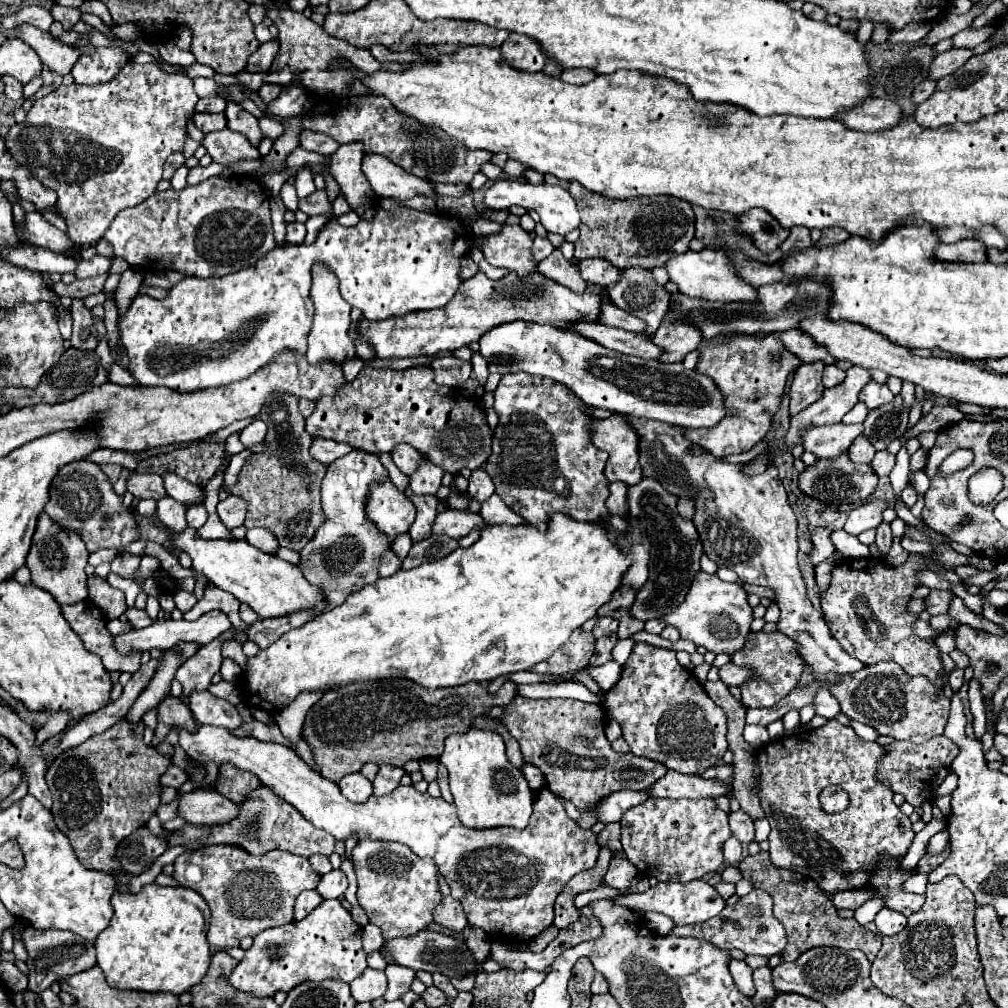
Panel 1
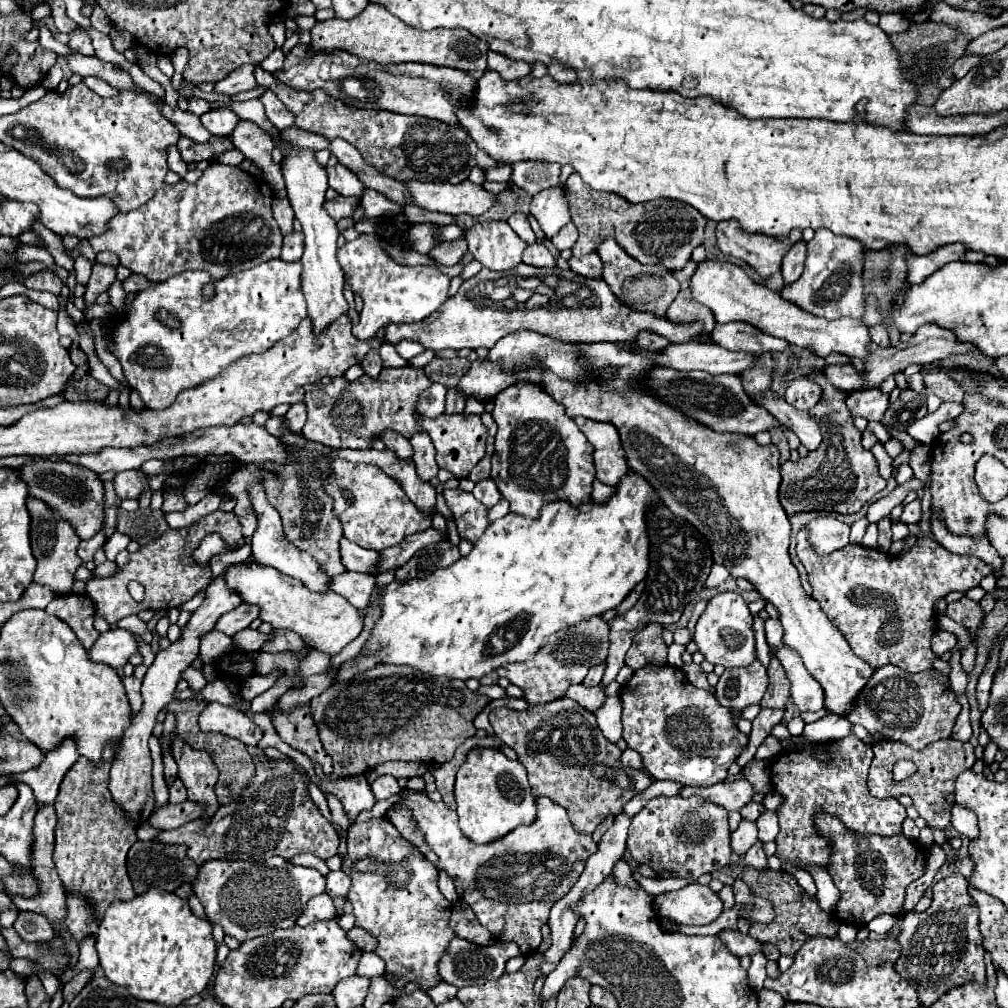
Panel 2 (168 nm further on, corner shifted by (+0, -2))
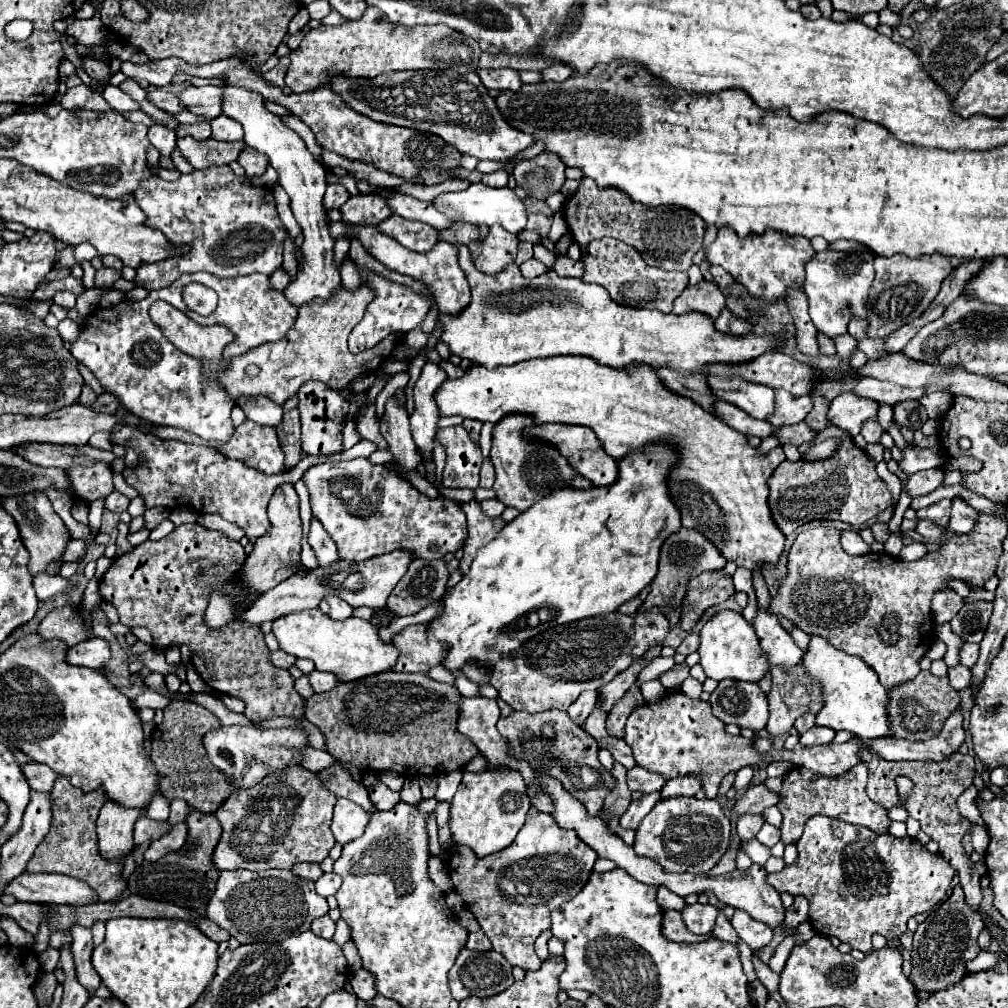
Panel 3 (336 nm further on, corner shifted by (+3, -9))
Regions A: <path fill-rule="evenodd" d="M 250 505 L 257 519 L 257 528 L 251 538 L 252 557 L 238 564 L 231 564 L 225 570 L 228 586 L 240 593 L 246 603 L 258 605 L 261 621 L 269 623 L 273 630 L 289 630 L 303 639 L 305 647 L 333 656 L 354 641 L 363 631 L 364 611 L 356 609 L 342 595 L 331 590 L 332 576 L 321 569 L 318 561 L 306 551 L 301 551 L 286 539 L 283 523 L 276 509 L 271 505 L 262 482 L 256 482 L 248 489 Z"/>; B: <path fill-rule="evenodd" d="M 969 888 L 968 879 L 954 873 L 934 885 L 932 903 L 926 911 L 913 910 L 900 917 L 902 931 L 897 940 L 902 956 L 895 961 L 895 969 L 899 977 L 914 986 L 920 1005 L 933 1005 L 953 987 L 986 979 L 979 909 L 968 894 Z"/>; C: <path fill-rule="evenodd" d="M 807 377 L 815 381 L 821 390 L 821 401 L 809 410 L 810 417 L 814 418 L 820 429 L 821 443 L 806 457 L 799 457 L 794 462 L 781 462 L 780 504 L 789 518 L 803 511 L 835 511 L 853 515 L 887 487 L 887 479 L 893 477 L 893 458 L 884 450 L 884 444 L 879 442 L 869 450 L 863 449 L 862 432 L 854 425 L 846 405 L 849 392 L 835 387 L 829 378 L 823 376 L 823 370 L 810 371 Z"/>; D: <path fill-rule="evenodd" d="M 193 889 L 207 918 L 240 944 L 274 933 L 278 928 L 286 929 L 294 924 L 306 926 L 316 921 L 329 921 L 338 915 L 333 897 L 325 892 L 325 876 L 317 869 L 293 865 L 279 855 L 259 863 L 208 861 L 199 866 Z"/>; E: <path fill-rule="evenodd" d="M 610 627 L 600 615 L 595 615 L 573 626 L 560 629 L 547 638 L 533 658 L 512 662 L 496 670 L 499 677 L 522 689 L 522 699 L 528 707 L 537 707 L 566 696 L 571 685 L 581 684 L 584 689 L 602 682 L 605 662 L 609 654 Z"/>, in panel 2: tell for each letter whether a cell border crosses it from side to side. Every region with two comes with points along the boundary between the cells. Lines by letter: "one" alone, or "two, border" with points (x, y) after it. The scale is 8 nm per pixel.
A: two, border (250, 559), (272, 566), (288, 576), (293, 576), (307, 588), (316, 592), (330, 590)
B: one
C: two, border (869, 449), (878, 465), (878, 472), (886, 480)
D: two, border (324, 892), (316, 894), (305, 905), (300, 916), (295, 921), (296, 923)
E: two, border (604, 664), (592, 666), (583, 677), (581, 683)

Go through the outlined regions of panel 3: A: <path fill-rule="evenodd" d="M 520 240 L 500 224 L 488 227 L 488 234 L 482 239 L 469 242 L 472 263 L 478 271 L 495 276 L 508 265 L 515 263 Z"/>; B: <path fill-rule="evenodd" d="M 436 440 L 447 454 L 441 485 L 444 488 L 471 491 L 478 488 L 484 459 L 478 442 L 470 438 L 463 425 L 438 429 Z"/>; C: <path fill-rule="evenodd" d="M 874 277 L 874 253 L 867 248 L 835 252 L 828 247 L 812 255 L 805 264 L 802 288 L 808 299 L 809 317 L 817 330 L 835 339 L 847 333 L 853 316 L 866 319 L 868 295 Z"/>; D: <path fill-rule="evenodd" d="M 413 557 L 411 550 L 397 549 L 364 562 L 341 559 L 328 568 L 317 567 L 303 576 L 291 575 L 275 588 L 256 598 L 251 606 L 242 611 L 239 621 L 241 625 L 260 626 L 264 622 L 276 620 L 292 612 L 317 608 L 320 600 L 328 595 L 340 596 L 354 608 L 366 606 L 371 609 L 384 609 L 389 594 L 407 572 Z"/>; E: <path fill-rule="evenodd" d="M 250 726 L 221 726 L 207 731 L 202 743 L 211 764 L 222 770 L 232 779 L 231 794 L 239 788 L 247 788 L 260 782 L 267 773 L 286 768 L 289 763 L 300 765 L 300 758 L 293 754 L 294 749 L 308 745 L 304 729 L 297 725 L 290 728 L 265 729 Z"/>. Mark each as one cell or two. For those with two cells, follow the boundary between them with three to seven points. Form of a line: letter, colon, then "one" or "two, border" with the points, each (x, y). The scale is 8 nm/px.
A: one
B: one
C: one
D: one
E: one

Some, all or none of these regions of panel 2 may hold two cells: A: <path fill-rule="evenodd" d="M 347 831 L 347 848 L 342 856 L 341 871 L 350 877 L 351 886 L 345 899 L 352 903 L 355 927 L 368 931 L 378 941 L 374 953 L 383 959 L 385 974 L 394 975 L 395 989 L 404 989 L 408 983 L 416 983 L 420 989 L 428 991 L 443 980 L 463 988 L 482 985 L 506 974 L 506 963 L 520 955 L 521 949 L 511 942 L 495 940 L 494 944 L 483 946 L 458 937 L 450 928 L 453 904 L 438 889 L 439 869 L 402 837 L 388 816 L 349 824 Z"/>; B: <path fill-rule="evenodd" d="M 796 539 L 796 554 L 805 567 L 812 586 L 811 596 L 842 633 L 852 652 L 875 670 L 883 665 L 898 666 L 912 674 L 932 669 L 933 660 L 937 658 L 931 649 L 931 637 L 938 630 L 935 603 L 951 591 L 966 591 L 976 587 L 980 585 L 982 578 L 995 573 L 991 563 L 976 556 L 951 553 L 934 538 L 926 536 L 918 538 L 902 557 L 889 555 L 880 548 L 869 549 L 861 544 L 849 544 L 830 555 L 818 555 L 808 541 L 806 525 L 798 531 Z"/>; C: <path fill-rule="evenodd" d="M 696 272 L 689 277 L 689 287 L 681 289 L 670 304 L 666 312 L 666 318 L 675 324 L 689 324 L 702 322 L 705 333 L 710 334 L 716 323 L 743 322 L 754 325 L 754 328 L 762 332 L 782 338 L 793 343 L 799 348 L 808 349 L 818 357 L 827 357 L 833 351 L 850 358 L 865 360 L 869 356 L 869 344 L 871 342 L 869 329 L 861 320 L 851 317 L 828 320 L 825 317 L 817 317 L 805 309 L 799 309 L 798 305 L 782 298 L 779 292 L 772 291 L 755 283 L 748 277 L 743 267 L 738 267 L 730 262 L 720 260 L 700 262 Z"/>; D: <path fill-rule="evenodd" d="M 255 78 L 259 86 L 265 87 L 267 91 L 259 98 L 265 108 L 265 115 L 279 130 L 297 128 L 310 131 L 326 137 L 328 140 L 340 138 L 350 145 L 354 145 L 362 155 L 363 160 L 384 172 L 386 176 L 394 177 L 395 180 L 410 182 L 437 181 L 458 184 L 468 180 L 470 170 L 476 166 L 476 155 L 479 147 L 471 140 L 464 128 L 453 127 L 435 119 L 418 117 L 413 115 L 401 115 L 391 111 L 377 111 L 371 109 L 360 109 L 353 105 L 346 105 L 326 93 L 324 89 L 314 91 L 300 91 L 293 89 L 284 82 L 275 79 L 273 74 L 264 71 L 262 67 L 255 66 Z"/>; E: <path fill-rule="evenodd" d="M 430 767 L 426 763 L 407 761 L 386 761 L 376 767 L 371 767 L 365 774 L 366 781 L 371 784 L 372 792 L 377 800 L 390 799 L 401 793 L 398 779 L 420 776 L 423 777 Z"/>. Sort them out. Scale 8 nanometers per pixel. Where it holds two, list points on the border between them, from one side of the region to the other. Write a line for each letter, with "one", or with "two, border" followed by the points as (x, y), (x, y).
A: two, border (456, 935), (448, 943), (437, 964), (439, 976), (442, 980)
B: one
C: two, border (690, 287), (691, 296), (710, 310), (716, 322)
D: two, border (267, 90), (294, 115), (295, 125)
E: two, border (397, 780), (389, 773), (379, 775), (370, 783)

